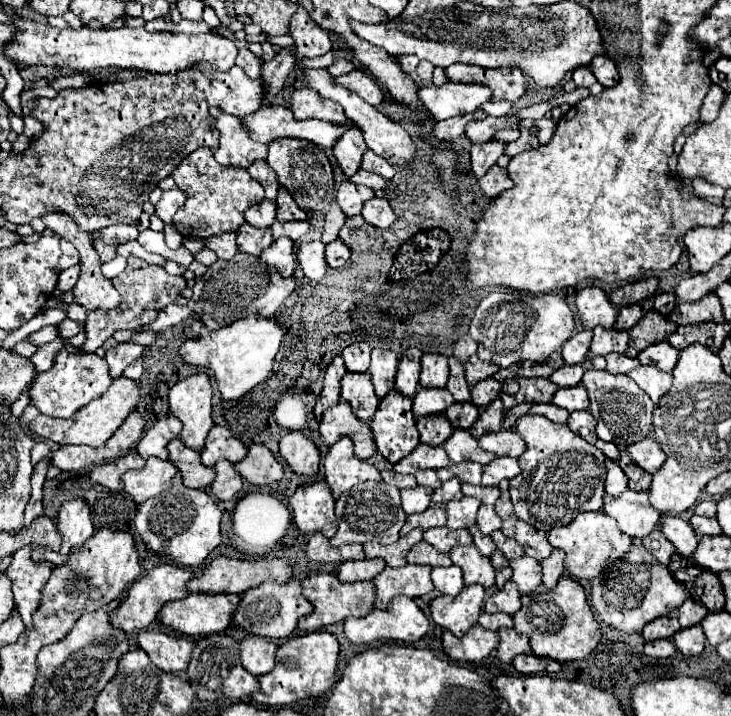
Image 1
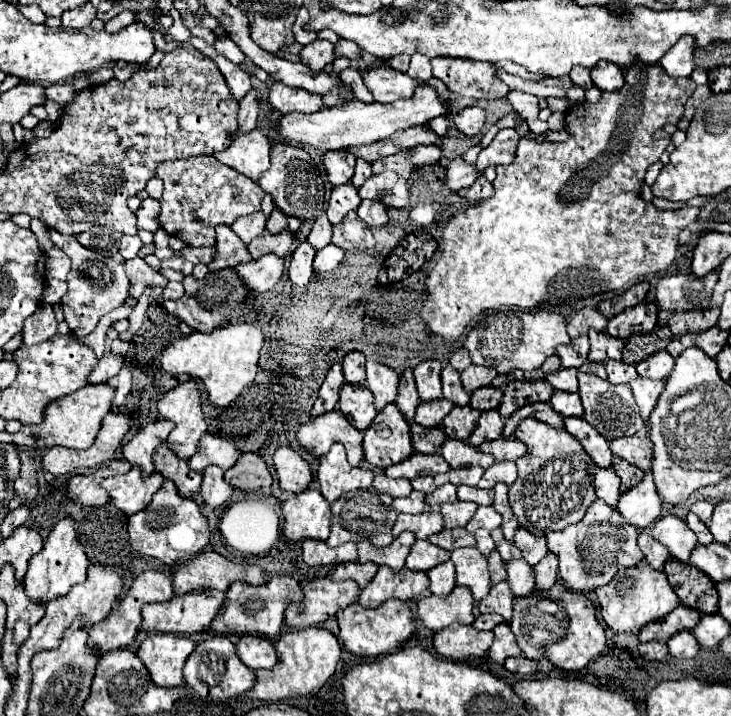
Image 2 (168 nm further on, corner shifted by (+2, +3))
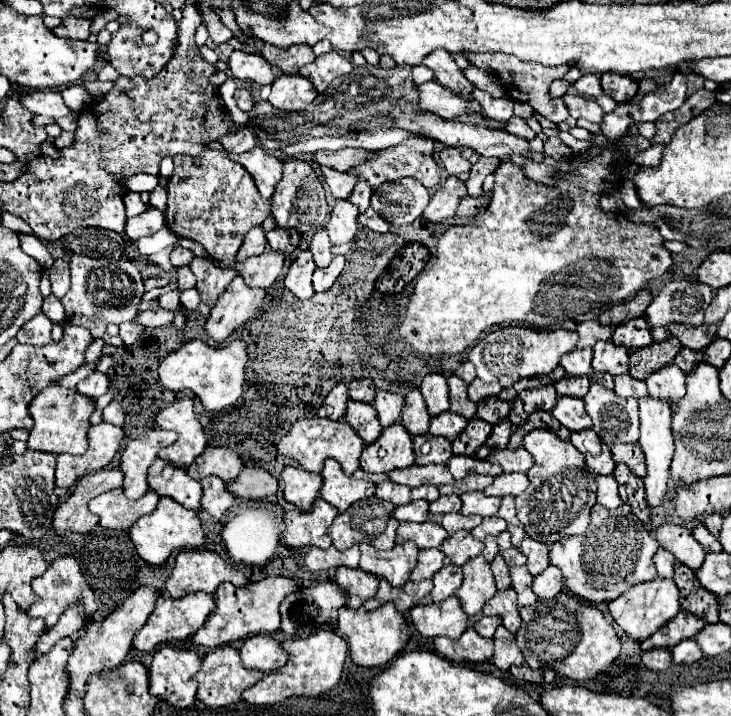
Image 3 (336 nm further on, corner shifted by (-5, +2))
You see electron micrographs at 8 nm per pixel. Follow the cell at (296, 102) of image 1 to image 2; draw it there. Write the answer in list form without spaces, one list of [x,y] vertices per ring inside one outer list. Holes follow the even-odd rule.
[[[275,82],[271,86],[269,102],[281,114],[289,114],[289,112],[313,114],[313,112],[319,112],[323,108],[323,98],[321,96],[305,92],[305,90],[289,88],[289,86],[281,84],[281,82]]]

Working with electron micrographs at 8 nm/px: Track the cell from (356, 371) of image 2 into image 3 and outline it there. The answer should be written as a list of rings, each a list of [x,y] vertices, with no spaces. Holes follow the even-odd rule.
[[[360,379],[360,381],[352,381],[348,385],[350,391],[350,399],[360,401],[360,403],[372,403],[376,397],[376,387],[370,379]]]

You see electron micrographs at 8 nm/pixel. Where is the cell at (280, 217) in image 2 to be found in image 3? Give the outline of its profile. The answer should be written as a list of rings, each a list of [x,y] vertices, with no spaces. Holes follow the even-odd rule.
[[[272,229],[270,233],[266,233],[266,239],[268,239],[268,245],[270,245],[272,251],[284,253],[284,255],[294,253],[294,249],[300,243],[300,235],[292,233],[290,229],[288,231],[284,231],[284,229]]]

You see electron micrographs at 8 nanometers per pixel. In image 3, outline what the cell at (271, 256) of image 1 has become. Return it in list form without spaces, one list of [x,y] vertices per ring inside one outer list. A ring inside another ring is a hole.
[[[234,277],[228,285],[224,297],[220,297],[220,305],[212,309],[204,331],[206,335],[220,345],[230,333],[234,333],[242,323],[246,323],[262,305],[266,297],[264,289],[248,289],[240,277]]]

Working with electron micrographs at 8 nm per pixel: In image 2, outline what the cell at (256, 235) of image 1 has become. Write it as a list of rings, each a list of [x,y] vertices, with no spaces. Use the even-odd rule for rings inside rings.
[[[217,224],[217,256],[209,264],[209,270],[221,270],[225,266],[237,266],[251,260],[245,242],[227,224]]]

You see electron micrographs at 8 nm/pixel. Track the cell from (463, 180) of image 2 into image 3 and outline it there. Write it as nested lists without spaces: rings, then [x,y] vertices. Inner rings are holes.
[[[448,177],[440,189],[430,199],[428,207],[422,213],[422,221],[426,223],[450,223],[450,219],[456,215],[456,207],[460,199],[466,195],[464,183],[458,177]]]

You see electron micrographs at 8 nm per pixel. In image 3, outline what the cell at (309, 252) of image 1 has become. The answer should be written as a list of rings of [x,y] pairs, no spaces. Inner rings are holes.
[[[300,251],[300,255],[294,259],[294,263],[290,265],[284,285],[286,289],[292,291],[292,295],[296,295],[298,299],[306,301],[314,295],[312,289],[312,273],[314,273],[316,265],[312,261],[312,253],[310,251]]]

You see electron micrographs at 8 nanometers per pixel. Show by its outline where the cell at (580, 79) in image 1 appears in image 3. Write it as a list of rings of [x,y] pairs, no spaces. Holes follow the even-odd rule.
[[[582,75],[576,83],[574,83],[576,91],[584,97],[590,99],[598,99],[602,95],[602,87],[600,87],[600,75]]]

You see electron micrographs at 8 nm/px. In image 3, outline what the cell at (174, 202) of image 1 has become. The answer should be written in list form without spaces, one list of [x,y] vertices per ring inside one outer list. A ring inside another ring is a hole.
[[[148,209],[138,217],[130,217],[126,221],[126,237],[130,241],[138,241],[140,237],[148,237],[154,235],[156,231],[160,231],[164,227],[164,213],[158,209]]]

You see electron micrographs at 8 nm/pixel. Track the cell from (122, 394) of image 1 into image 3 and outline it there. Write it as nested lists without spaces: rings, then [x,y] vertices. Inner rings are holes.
[[[46,387],[42,389],[30,405],[30,415],[34,419],[34,427],[28,437],[28,449],[32,451],[46,451],[46,453],[70,453],[70,455],[84,455],[88,449],[86,431],[90,427],[88,417],[94,411],[94,401],[80,397],[80,393],[64,387]]]

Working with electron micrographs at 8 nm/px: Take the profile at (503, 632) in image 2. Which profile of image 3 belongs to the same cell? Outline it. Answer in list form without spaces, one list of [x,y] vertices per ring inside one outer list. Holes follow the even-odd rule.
[[[500,625],[494,633],[494,665],[502,671],[510,669],[512,665],[522,665],[522,653],[516,647],[514,635],[508,633],[508,629],[504,629],[504,625]]]

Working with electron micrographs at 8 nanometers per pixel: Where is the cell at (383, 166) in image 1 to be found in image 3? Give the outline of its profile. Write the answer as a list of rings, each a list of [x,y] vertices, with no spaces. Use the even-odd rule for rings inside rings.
[[[358,181],[350,193],[350,203],[354,203],[358,207],[360,213],[364,213],[370,207],[370,195],[372,191],[368,189],[368,185],[364,185],[364,181]]]

